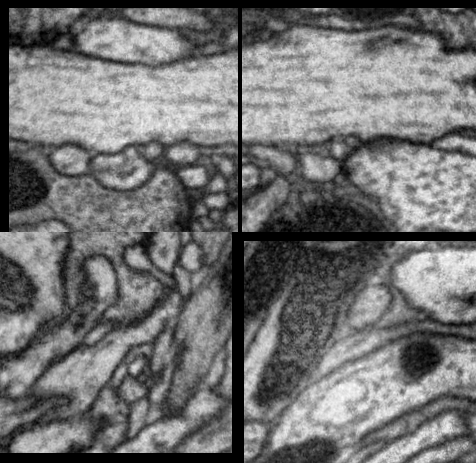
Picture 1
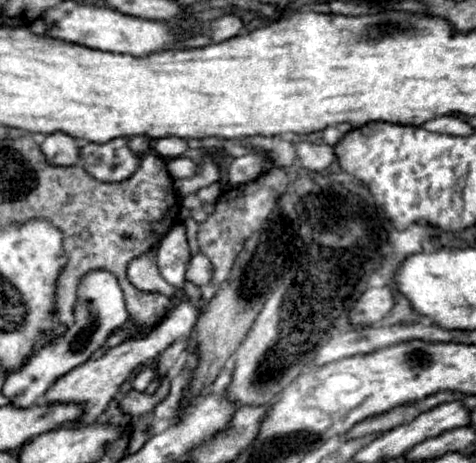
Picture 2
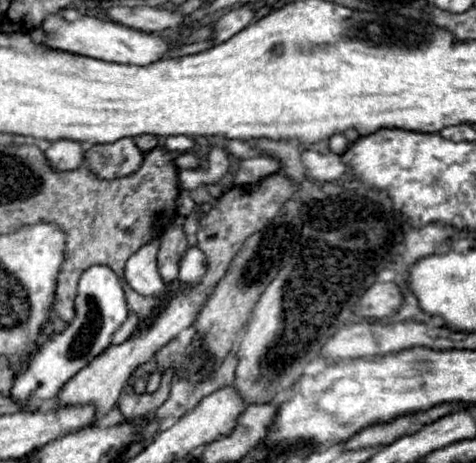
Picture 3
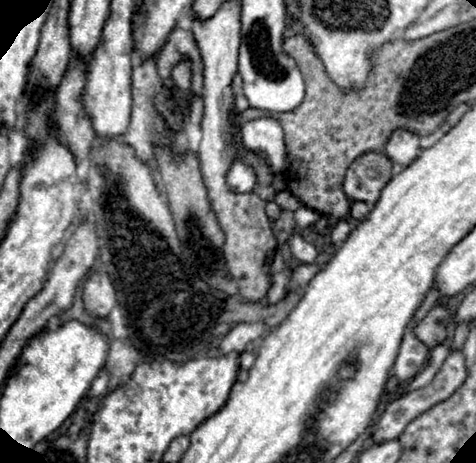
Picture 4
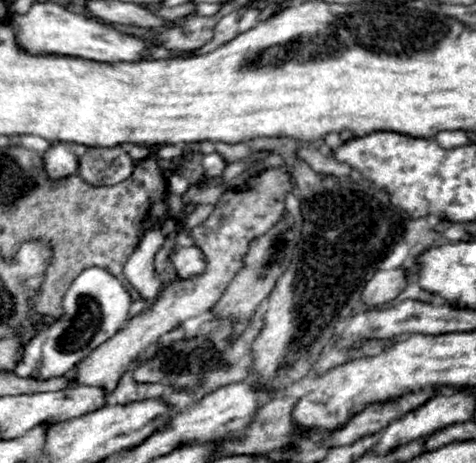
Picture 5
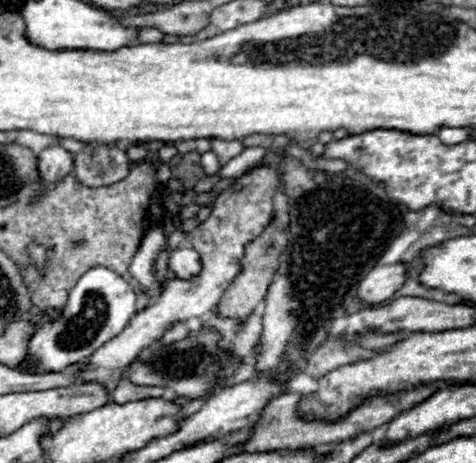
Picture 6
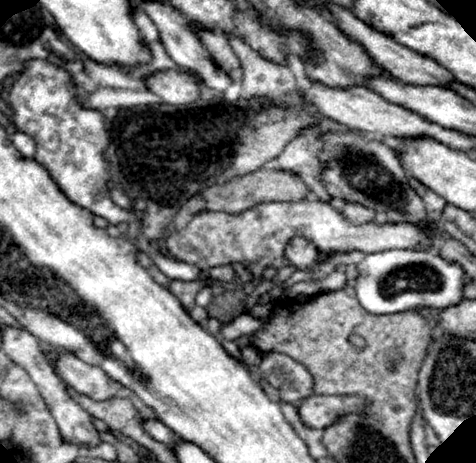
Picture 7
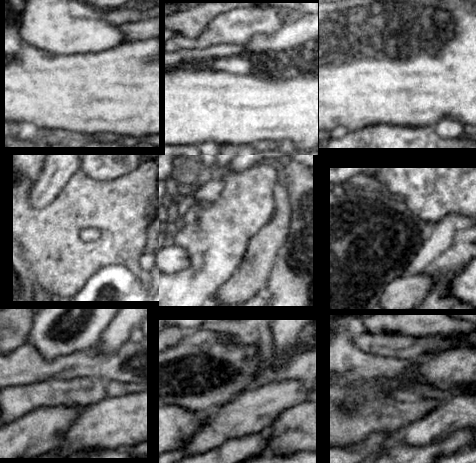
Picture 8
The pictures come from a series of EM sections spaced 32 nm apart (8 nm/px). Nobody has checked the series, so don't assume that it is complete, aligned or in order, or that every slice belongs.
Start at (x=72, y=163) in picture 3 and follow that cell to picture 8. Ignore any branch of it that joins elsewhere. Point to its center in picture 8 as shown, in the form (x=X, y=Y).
(x=64, y=160)

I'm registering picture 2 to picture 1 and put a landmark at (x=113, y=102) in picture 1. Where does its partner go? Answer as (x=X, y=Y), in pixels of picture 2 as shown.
(x=102, y=90)

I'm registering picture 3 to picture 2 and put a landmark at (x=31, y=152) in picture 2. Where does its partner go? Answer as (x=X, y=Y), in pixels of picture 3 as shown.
(x=38, y=158)

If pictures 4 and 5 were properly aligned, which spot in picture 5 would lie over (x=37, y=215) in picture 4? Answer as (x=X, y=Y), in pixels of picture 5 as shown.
(x=357, y=392)

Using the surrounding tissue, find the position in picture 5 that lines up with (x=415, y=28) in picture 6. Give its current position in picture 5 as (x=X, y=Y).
(x=409, y=24)

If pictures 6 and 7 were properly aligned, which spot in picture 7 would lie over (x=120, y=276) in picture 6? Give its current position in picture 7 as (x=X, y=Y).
(x=355, y=288)

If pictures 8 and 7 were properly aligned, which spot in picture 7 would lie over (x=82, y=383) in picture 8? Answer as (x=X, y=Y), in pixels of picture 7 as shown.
(x=451, y=229)

